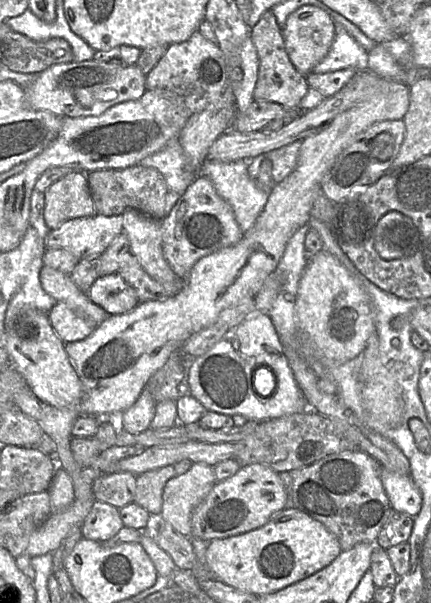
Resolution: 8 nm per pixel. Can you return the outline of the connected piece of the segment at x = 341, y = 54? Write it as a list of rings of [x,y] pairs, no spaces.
[[[334,22],[335,38],[328,54],[318,63],[313,72],[329,73],[346,68],[357,72],[368,69],[368,52],[366,52],[344,29]]]

